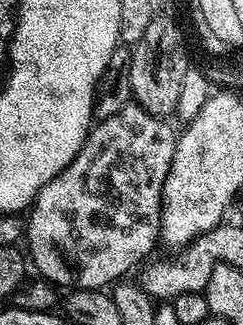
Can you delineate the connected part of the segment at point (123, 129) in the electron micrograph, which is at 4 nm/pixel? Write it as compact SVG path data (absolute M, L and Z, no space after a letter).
M135 101L127 102L119 112L100 118L88 131L77 157L40 189L25 219L25 244L30 266L34 270L36 267L46 282L59 289L67 286L81 291L107 289L130 276L127 274L152 254L155 242L158 244L161 239L163 186L177 142L177 131L167 123L166 118L151 115Z

